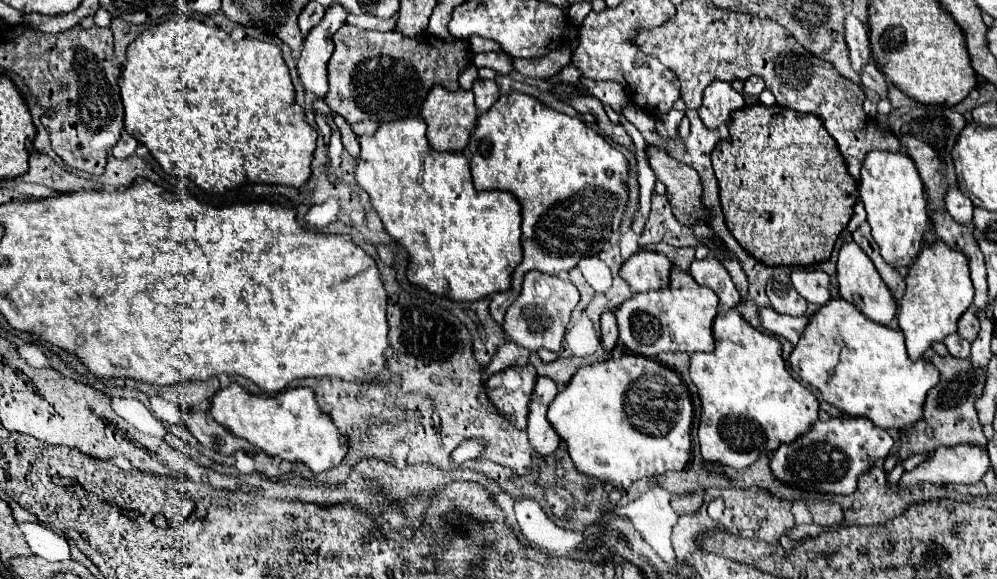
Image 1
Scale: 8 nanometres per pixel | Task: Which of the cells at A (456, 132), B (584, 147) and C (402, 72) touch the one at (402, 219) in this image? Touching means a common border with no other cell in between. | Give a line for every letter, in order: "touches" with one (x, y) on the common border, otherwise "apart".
A: touches (430, 144)
B: touches (521, 221)
C: touches (399, 119)

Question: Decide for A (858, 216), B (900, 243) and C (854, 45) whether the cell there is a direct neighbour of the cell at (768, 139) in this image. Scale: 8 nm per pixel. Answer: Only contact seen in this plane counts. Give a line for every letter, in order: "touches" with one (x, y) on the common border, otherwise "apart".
A: touches (852, 214)
B: touches (858, 191)
C: apart

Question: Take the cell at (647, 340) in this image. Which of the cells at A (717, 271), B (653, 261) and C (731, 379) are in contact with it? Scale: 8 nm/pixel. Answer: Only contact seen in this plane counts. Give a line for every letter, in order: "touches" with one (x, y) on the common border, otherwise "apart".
A: touches (706, 287)
B: touches (658, 288)
C: touches (712, 335)

